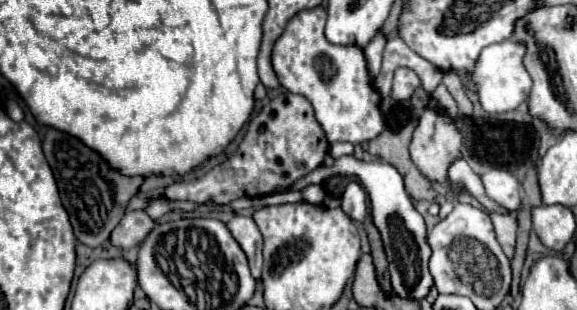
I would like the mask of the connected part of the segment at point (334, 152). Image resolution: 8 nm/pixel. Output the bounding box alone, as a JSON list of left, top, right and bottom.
[329,143,353,159]

